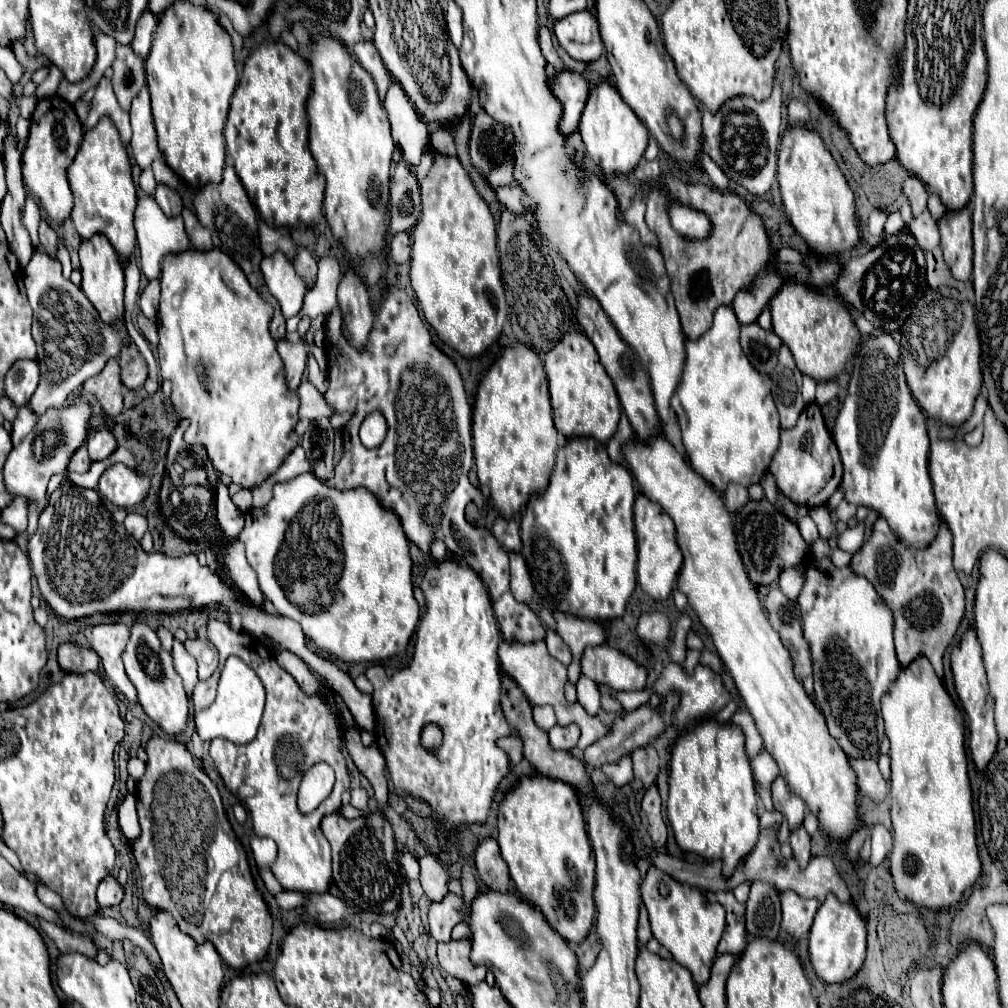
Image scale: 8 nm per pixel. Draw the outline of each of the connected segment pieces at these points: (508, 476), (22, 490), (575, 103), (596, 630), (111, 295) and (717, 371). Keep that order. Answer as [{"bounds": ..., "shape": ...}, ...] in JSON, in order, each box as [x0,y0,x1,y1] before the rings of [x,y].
[{"bounds":[473,342,557,518],"shape":[[[517,342],[503,348],[501,356],[495,360],[495,364],[491,364],[477,388],[473,408],[473,452],[477,464],[477,478],[487,490],[495,508],[505,518],[511,518],[515,512],[519,512],[527,504],[531,494],[541,492],[549,484],[549,476],[553,472],[557,452],[557,428],[553,424],[547,386],[549,380],[545,376],[539,356],[531,348],[525,348],[525,344]]]},{"bounds":[5,400,91,534],"shape":[[[75,400],[71,408],[61,410],[49,410],[43,414],[33,432],[11,450],[7,462],[5,462],[5,488],[11,498],[25,498],[29,502],[29,528],[27,534],[35,534],[37,522],[41,512],[47,508],[47,484],[53,474],[63,474],[67,468],[67,460],[73,454],[73,450],[85,440],[87,436],[87,424],[91,418],[91,410],[81,400]]]},{"bounds":[551,70,589,136],"shape":[[[563,70],[563,72],[557,72],[557,76],[551,84],[551,94],[563,104],[559,132],[569,136],[571,132],[577,130],[579,116],[583,112],[583,106],[585,106],[587,94],[589,94],[589,84],[581,74]]]},{"bounds":[553,610,605,684],"shape":[[[553,610],[553,618],[557,622],[555,632],[565,640],[571,648],[572,662],[567,667],[568,682],[575,684],[580,677],[580,659],[587,646],[599,646],[605,642],[605,630],[593,620],[581,620],[575,616],[567,616],[563,612]]]},{"bounds":[79,234,125,324],"shape":[[[95,234],[93,238],[81,242],[79,248],[81,258],[81,272],[83,272],[83,292],[93,302],[93,306],[99,310],[101,320],[109,324],[117,324],[123,320],[125,304],[123,304],[123,292],[125,292],[125,274],[123,274],[123,262],[117,256],[117,252],[111,248],[109,240],[101,234]]]},{"bounds":[671,306,779,490],"shape":[[[721,306],[715,312],[715,320],[711,330],[699,340],[687,340],[687,362],[681,384],[671,398],[671,408],[679,416],[679,426],[683,432],[683,446],[689,458],[691,468],[705,478],[715,490],[725,490],[729,482],[751,486],[769,470],[769,464],[779,450],[779,414],[775,408],[775,400],[771,394],[769,378],[763,378],[745,356],[739,344],[739,320],[729,306]]]}]

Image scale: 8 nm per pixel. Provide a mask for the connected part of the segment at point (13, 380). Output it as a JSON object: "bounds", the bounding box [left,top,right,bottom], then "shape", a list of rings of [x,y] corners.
{"bounds":[5,360,39,406],"shape":[[[17,360],[5,376],[5,394],[15,406],[27,406],[39,384],[39,364],[35,360]]]}

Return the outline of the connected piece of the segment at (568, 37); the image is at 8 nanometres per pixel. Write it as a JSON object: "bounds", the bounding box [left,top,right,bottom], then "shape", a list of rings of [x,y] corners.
{"bounds":[555,10,603,62],"shape":[[[589,10],[569,14],[555,22],[555,36],[559,46],[575,60],[593,62],[603,54],[599,26]]]}

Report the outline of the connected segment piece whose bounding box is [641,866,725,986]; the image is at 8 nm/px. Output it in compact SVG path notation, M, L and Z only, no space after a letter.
M655 866L649 868L645 880L641 882L641 898L649 912L655 940L659 940L673 954L673 958L693 974L697 986L705 984L725 928L725 908L721 908L721 904L709 904L699 888L681 884Z

